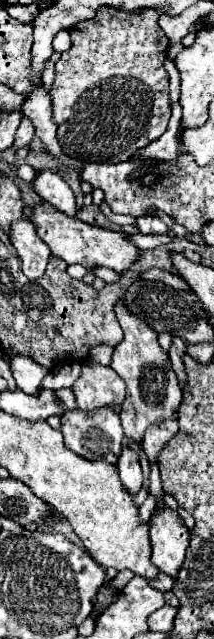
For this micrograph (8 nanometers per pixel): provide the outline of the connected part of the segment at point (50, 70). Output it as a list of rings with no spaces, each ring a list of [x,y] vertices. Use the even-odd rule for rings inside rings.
[[[55,51],[45,63],[45,71],[43,73],[42,80],[44,82],[44,89],[48,92],[51,90],[55,78],[55,63],[59,60],[60,57],[61,53]]]

